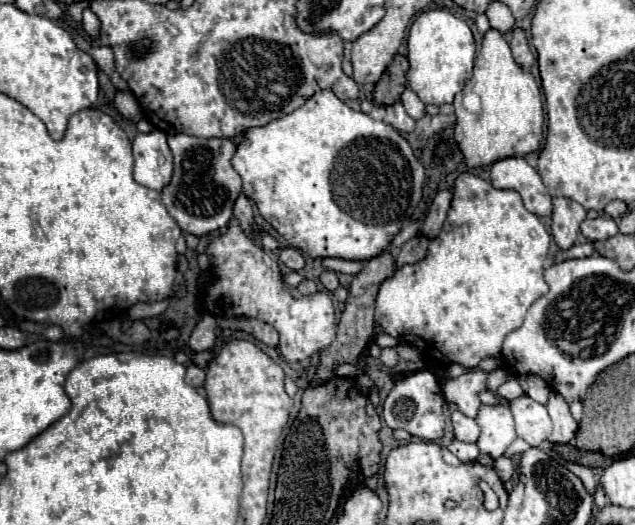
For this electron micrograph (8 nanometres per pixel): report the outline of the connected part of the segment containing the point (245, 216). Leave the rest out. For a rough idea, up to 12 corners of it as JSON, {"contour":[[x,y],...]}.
{"contour":[[240,194],[234,204],[234,216],[242,230],[250,234],[254,214],[252,202]]}

